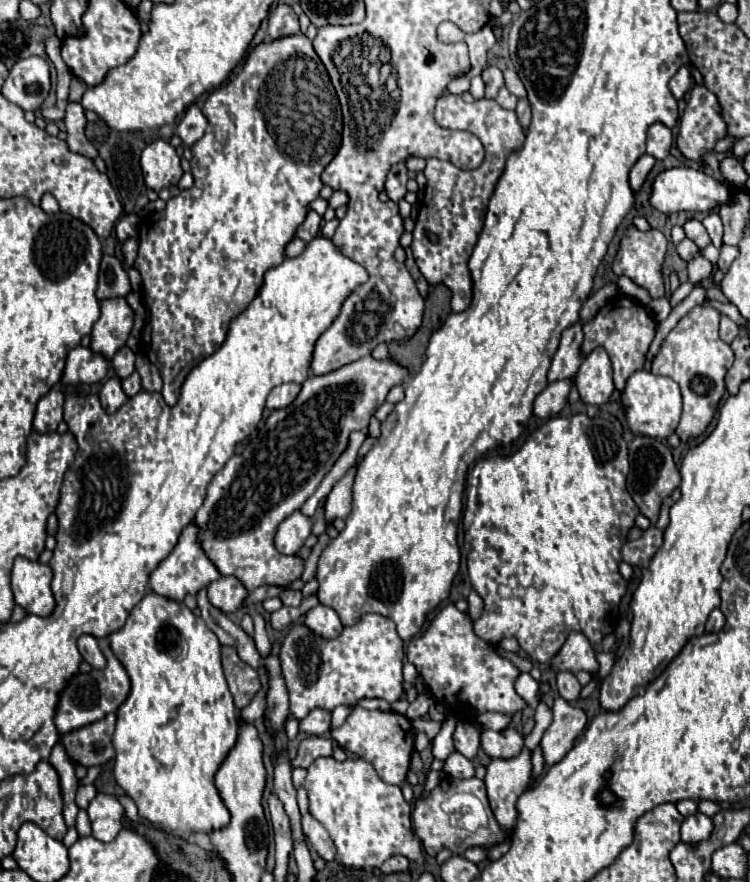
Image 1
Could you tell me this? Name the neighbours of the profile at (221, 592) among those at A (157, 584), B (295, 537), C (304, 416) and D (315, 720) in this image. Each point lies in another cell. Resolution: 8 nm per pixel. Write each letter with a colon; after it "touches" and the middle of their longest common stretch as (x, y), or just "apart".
A: touches (212, 581)
B: apart
C: touches (238, 580)
D: apart

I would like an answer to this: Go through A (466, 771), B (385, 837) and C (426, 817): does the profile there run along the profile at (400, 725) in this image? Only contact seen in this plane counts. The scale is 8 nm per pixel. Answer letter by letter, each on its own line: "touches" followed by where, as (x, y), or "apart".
A: apart
B: touches (374, 770)
C: apart

